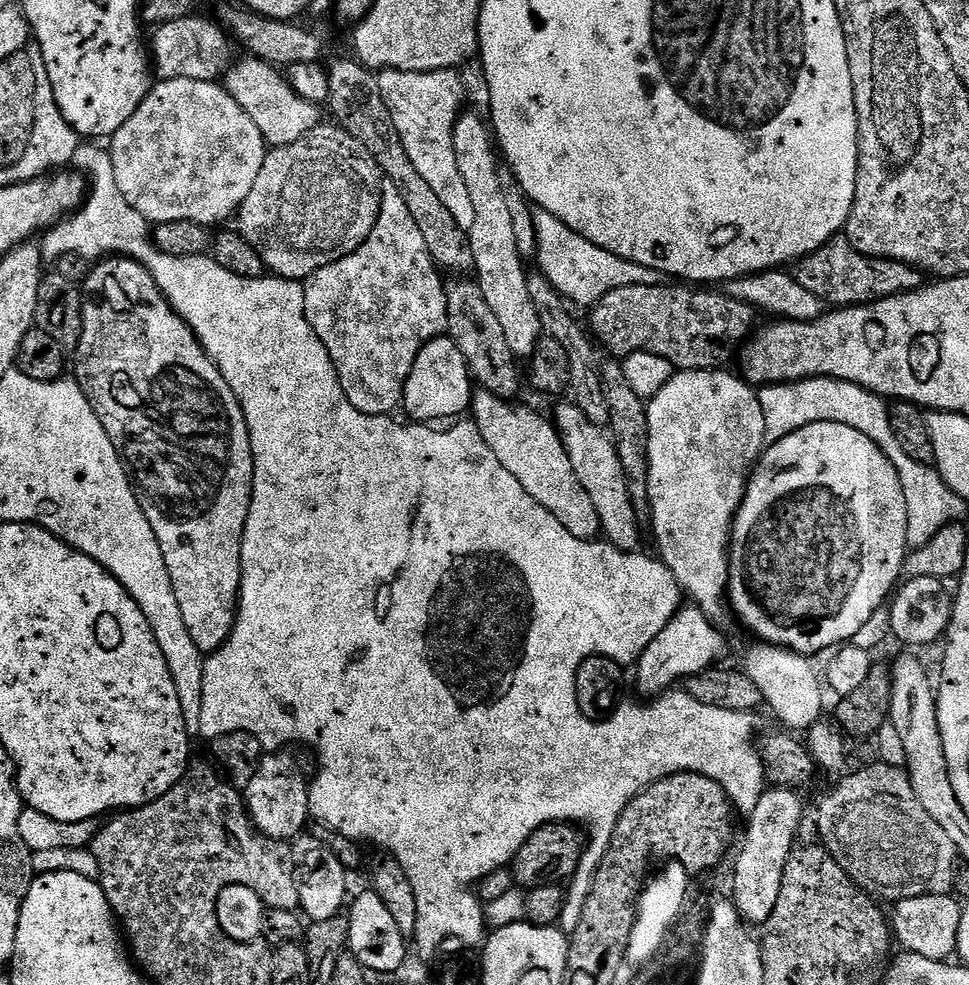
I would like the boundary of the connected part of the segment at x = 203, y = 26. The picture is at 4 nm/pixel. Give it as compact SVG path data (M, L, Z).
M200 14L178 18L178 22L161 24L150 36L150 64L160 80L194 78L219 81L234 63L234 41L215 19L207 20Z

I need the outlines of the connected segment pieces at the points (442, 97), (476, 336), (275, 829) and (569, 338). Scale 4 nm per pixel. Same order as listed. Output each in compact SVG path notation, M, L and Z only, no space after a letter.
M389 68L379 73L378 79L380 89L382 90L382 98L386 98L386 106L394 118L394 126L406 146L406 154L410 154L410 162L414 166L414 170L418 170L418 174L422 174L422 178L426 178L426 182L430 182L430 190L434 190L434 194L438 194L438 198L442 198L442 206L446 206L446 210L450 210L450 214L454 214L454 222L458 222L458 226L462 226L467 230L474 226L474 205L470 202L470 194L466 190L466 182L462 182L462 174L458 174L458 158L454 156L454 126L456 125L456 119L461 116L462 109L465 107L465 105L463 106L464 80L459 76L460 74L459 71L451 68L443 68L437 72L403 72L402 70Z
M452 278L445 283L444 293L446 294L446 314L448 315L446 335L454 342L454 346L458 346L458 350L462 350L462 358L466 358L468 371L471 372L473 381L498 396L519 397L516 396L520 392L520 368L516 365L519 364L518 358L510 350L510 345L506 343L506 333L502 331L494 310L490 310L489 304L486 303L486 294L482 294L479 283L472 278Z
M265 754L260 757L260 769L250 778L246 789L246 807L252 825L263 836L275 840L295 841L295 836L310 824L308 811L309 781L304 781L296 760L288 754Z
M529 275L528 289L530 290L530 298L538 310L543 335L554 338L554 342L558 342L558 346L562 346L562 350L566 350L568 388L570 389L570 396L572 392L571 399L582 410L582 414L586 414L586 418L590 418L590 422L601 426L607 425L608 408L604 405L604 395L602 394L602 374L600 373L602 360L601 357L596 357L596 352L598 353L597 345L590 339L585 325L583 328L568 313L569 305L545 276Z

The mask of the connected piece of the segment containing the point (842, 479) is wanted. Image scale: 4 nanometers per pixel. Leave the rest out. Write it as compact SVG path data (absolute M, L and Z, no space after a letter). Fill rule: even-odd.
M818 422L810 426L802 426L802 430L794 430L790 434L786 434L786 438L769 443L765 447L761 457L756 461L752 475L748 478L748 486L744 489L744 500L740 504L740 509L736 511L736 517L732 519L732 535L728 546L728 582L726 585L726 600L734 611L740 615L740 620L753 632L757 637L757 641L772 644L776 648L787 648L789 652L796 652L800 656L809 658L815 657L815 652L824 652L835 649L837 646L847 645L854 638L854 634L858 634L858 630L862 630L862 626L866 626L866 622L870 622L870 618L885 607L886 601L893 595L894 589L901 583L902 573L905 571L905 557L908 556L910 549L908 547L908 510L910 505L906 502L904 491L902 490L902 482L900 476L896 473L895 466L890 462L890 458L886 458L886 454L882 454L882 450L870 438L866 438L866 434L858 434L858 430L854 430L854 426L842 426L838 422Z

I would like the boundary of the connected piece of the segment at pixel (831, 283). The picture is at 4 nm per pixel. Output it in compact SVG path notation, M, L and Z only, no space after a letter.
M846 238L826 241L818 251L795 261L790 273L795 282L803 289L810 290L824 306L872 304L876 300L901 296L903 292L916 292L926 283L925 273L919 268L906 262L862 254Z

